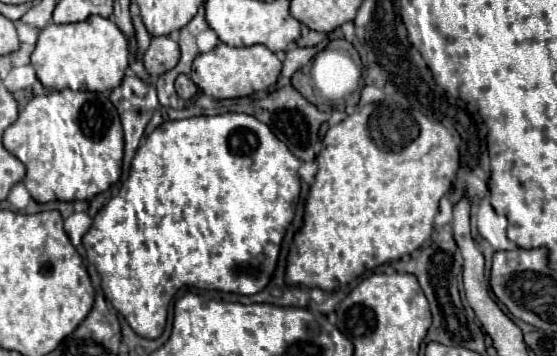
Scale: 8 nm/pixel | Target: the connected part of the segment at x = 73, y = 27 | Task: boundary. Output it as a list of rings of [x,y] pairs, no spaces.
[[[90,16],[88,20],[76,24],[48,24],[38,36],[36,50],[32,52],[32,66],[36,68],[38,80],[50,90],[70,88],[70,90],[104,92],[112,90],[114,86],[118,86],[118,82],[122,82],[124,72],[128,68],[128,58],[130,58],[128,38],[122,34],[122,30],[110,18]]]

